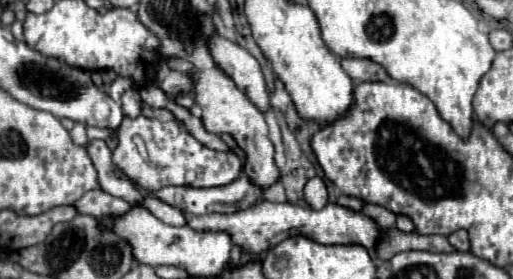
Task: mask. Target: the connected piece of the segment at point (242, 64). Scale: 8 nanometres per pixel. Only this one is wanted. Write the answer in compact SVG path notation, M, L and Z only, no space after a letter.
M215 33L215 41L211 41L211 55L215 57L215 63L235 81L235 85L261 113L271 109L269 89L265 85L261 67L247 49Z

